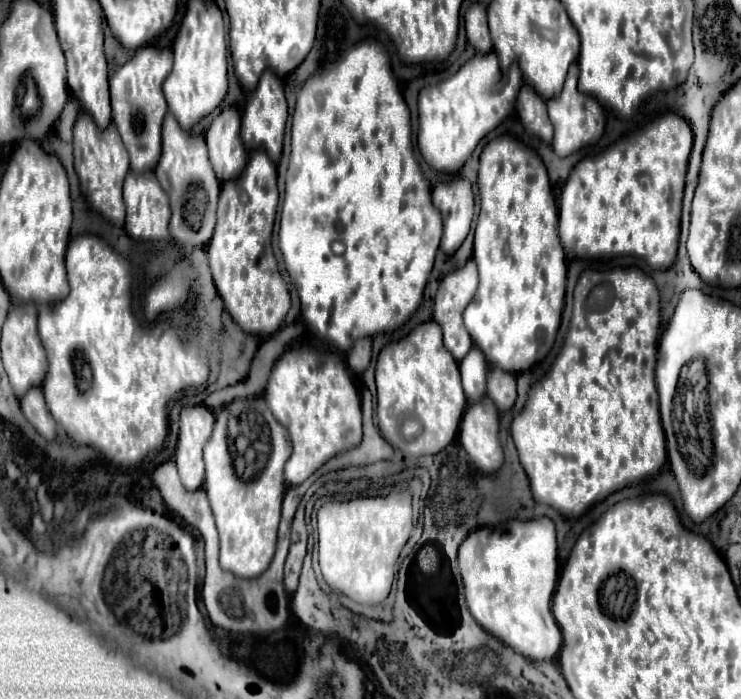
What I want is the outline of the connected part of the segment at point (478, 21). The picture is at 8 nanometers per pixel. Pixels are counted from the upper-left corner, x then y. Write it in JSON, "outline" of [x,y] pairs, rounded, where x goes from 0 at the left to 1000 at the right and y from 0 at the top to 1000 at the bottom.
{"outline":[[[638,4],[630,19],[628,19],[628,41],[630,41],[630,59],[633,64],[655,79],[665,73],[665,62],[660,53],[660,39],[657,39],[657,24],[655,24],[655,10],[646,4]]]}

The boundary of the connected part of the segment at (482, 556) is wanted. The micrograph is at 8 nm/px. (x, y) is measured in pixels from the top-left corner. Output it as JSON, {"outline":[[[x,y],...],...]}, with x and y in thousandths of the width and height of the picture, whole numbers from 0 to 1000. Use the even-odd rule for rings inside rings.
{"outline":[[[741,740],[717,745],[687,745],[684,754],[644,757],[636,763],[619,785],[619,814],[628,837],[628,857],[633,874],[649,897],[676,914],[682,923],[695,928],[700,937],[717,946],[744,946],[757,928],[757,903],[744,877],[744,857],[749,848],[752,820],[752,771],[749,748]]]}

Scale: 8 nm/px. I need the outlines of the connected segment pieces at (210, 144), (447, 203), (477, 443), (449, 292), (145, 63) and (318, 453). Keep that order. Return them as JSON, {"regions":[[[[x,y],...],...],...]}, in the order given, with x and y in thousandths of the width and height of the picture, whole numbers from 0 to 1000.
{"regions":[[[[317,153],[301,156],[277,190],[282,230],[296,262],[320,256],[333,233],[333,219],[323,196],[325,167]]],[[[611,253],[609,259],[590,262],[584,270],[584,293],[598,310],[595,356],[603,365],[611,365],[633,336],[638,316],[641,288],[636,262],[625,253]]],[[[660,568],[630,582],[619,631],[646,674],[668,677],[679,665],[679,642],[673,654],[673,591]]],[[[638,371],[630,373],[628,382],[606,391],[595,405],[592,405],[592,413],[590,413],[590,422],[587,422],[587,439],[584,439],[584,459],[595,465],[598,471],[598,488],[601,488],[601,496],[611,505],[614,516],[622,516],[633,499],[638,496],[638,488],[625,465],[625,442],[628,436],[638,428],[644,416],[644,379]]],[[[190,67],[182,73],[179,84],[174,84],[147,110],[152,176],[177,225],[179,247],[206,245],[217,225],[217,179],[225,162],[220,139],[220,116],[231,104],[231,96],[233,96],[233,76],[228,70]]],[[[401,496],[371,519],[358,577],[368,597],[387,611],[395,648],[385,665],[387,694],[406,694],[447,654],[487,634],[487,574],[466,516],[439,496]]]]}

